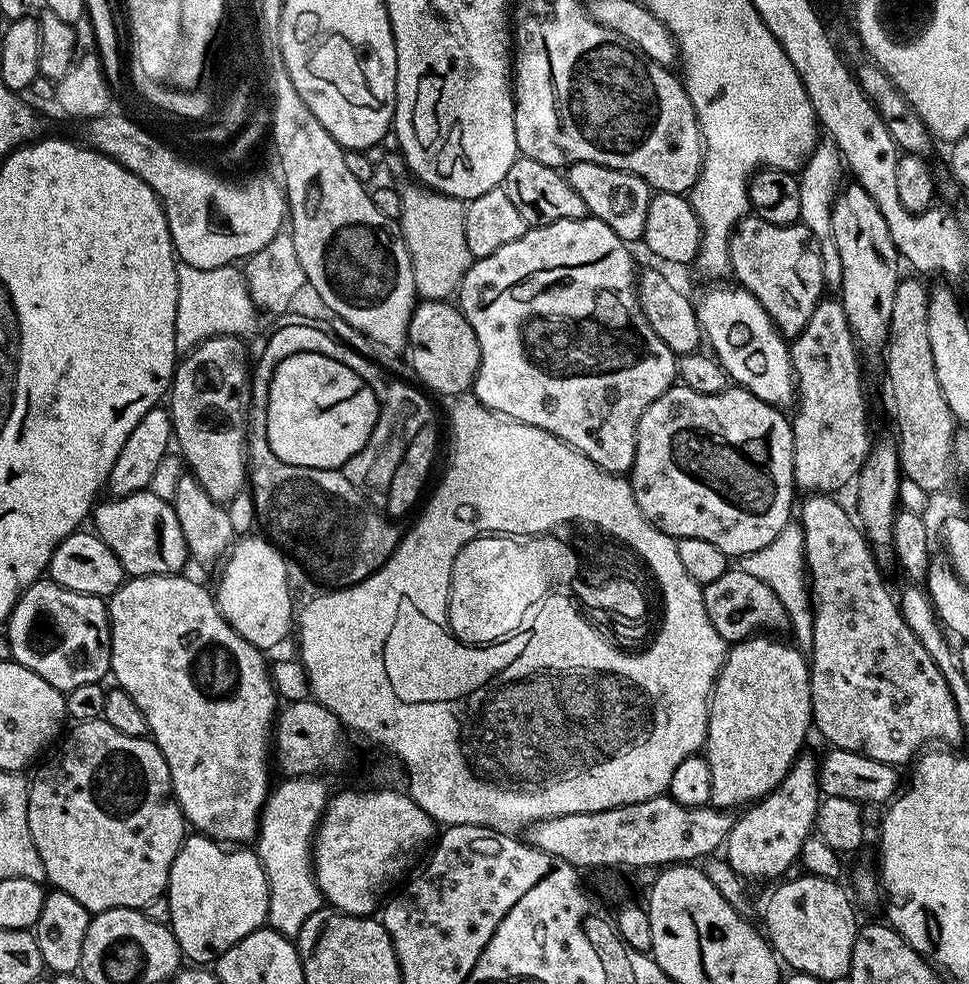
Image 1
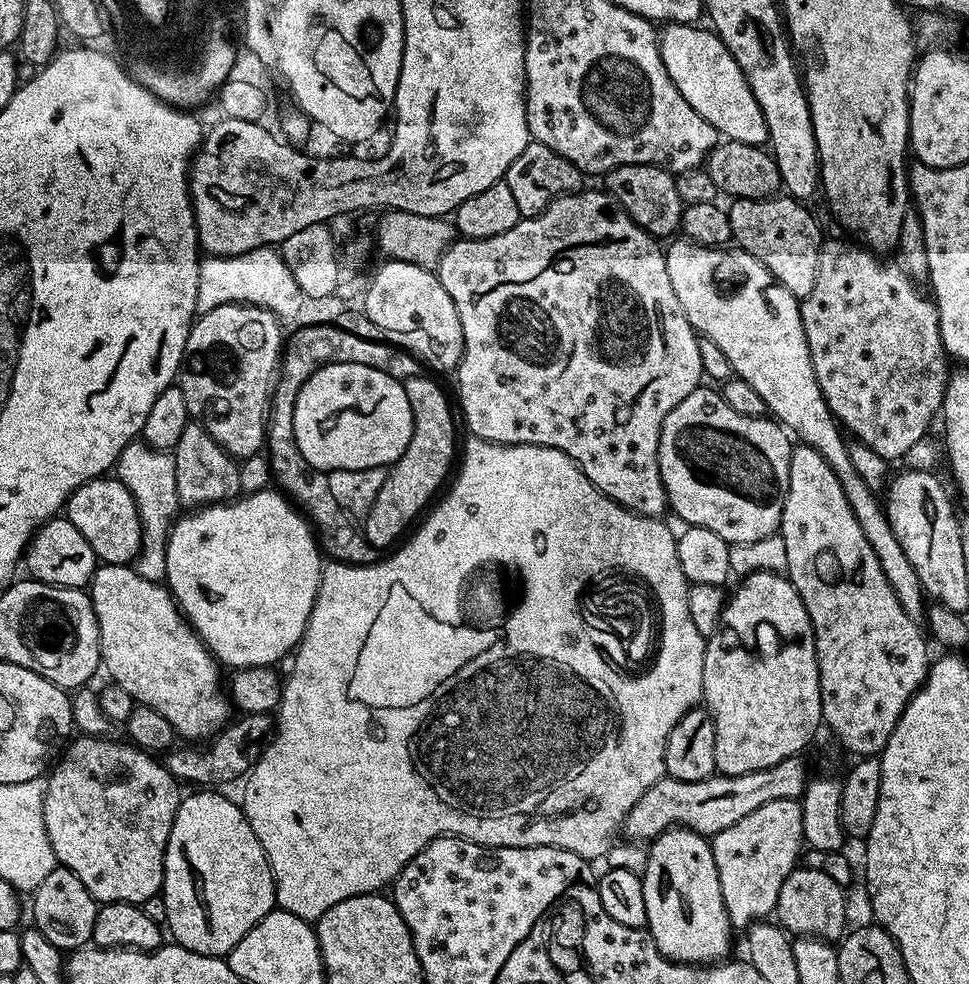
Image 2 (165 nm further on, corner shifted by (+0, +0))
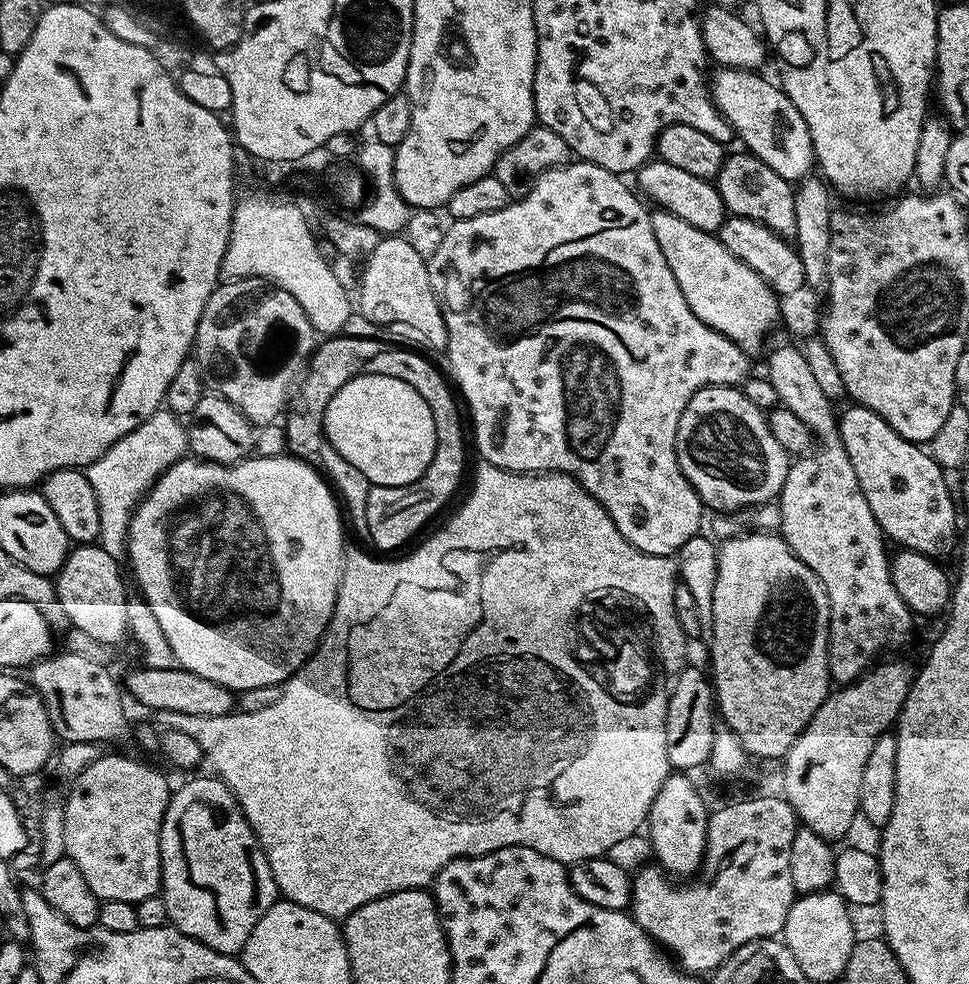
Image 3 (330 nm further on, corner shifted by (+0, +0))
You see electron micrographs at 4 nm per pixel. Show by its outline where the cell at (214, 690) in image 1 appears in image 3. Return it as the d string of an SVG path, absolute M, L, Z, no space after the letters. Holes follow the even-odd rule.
M93 542L73 547L54 577L55 599L64 603L69 622L100 644L120 644L129 639L124 605L126 591L120 567L117 560L100 548L99 543Z

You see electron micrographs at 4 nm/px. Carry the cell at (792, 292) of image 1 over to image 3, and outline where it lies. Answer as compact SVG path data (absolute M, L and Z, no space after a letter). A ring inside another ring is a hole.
M739 150L725 155L720 173L714 181L718 194L722 198L725 209L733 216L750 218L771 232L777 232L785 238L795 237L794 198L796 189L793 181L782 178L775 170L770 170L766 162L762 162L753 152Z

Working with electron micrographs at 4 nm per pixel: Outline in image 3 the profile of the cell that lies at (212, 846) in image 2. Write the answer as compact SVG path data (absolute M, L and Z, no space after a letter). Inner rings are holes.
M215 775L200 776L197 780L188 780L180 789L171 793L168 801L168 809L162 822L162 834L160 835L160 882L162 885L162 895L166 902L166 914L168 915L168 924L177 928L182 934L202 942L210 950L221 952L224 956L236 956L246 946L246 938L250 938L250 930L258 926L258 918L270 910L270 906L275 904L278 899L278 889L274 882L274 874L268 865L266 854L260 849L260 844L256 840L252 827L248 824L248 819L242 814L240 803L233 796L232 791L228 789L227 784Z

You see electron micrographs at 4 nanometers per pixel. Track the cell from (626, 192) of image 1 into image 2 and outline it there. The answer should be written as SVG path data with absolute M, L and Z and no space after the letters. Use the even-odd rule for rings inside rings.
M624 164L607 173L606 180L606 190L622 205L632 221L642 226L642 230L657 238L677 235L686 204L680 201L680 188L673 173L653 164Z

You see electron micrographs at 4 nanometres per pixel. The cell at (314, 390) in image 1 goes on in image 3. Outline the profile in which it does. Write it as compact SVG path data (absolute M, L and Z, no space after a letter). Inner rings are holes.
M364 372L347 381L326 400L322 408L323 439L350 465L356 466L369 479L371 485L410 486L418 482L431 464L435 452L434 417L428 402L399 378L388 377L384 372Z

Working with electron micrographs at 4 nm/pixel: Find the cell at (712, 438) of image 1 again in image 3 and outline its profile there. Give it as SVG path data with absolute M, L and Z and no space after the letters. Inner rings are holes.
M736 386L703 388L690 398L678 422L676 453L682 474L686 474L690 486L694 486L705 509L716 514L731 514L742 508L754 508L758 504L775 501L786 482L790 463L788 453L778 446L778 438L770 434L767 415Z

